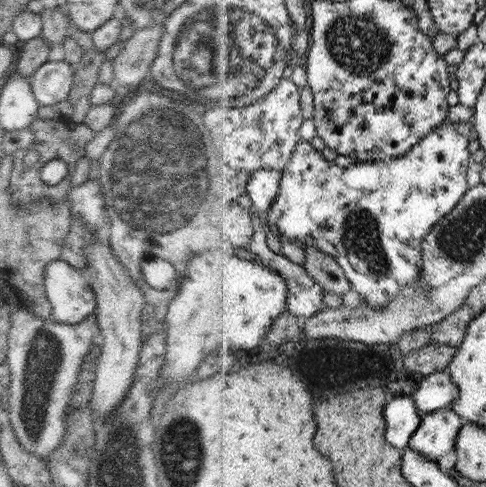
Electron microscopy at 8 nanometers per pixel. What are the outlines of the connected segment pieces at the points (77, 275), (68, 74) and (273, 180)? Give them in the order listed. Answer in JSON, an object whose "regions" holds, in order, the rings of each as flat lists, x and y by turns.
{"regions":[[[54,260,45,267,45,294,53,309,53,317,64,324,80,325,97,309,94,292,88,287,83,272,70,266,66,260]],[[46,62,29,77,39,106,50,106,66,100,72,90,74,66,68,62]],[[268,168,258,170,248,182,248,194,246,202,255,211,266,214,272,210,276,204,278,194,280,194,281,182,283,179,282,170]]]}

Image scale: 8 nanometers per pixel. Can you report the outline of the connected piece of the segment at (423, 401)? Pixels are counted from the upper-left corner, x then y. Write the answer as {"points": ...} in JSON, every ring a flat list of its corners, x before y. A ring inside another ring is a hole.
{"points":[[448,370,440,374,432,374,426,378,418,392,414,394,418,408,424,413,433,413,440,409,453,408,458,397,462,395,461,389,451,378]]}

